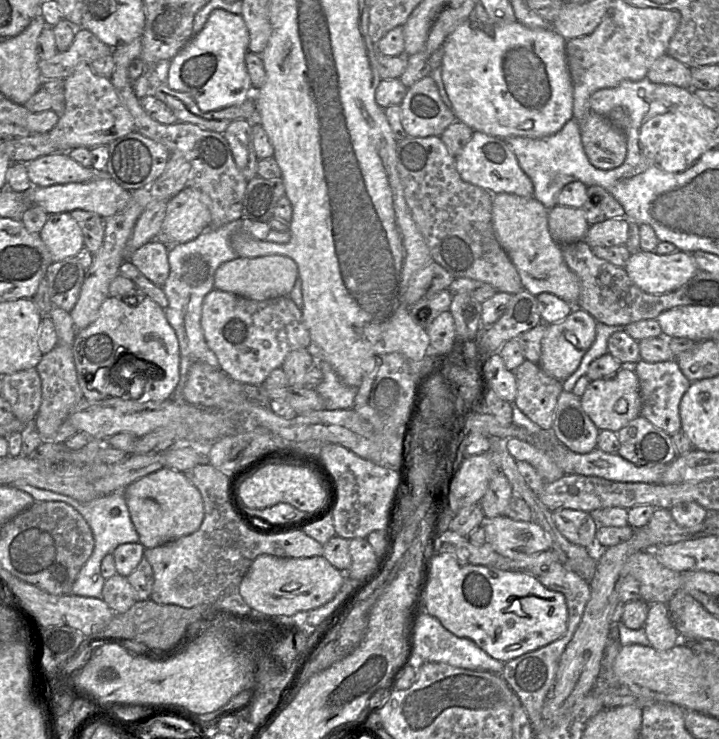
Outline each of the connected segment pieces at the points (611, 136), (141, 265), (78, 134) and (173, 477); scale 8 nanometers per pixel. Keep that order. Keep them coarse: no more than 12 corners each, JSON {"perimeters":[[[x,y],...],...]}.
{"perimeters":[[[590,111],[579,122],[592,166],[623,164],[627,137]],[[152,240],[129,255],[151,282],[169,276],[169,246]],[[83,65],[64,79],[49,131],[61,152],[136,131],[110,79]],[[168,467],[123,490],[145,549],[199,529],[199,490]]]}

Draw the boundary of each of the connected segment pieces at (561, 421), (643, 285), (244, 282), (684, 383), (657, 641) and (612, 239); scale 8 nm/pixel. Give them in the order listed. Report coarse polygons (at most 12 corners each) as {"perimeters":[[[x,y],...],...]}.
{"perimeters":[[[562,390],[552,432],[570,451],[597,448],[580,397]],[[640,250],[624,269],[650,294],[675,291],[699,271],[692,254]],[[284,255],[221,264],[214,288],[264,301],[286,297],[298,278]],[[675,359],[633,369],[640,415],[673,435],[691,381]],[[667,603],[649,604],[643,628],[649,646],[669,650],[680,641]],[[627,219],[590,225],[584,241],[591,247],[625,245]]]}

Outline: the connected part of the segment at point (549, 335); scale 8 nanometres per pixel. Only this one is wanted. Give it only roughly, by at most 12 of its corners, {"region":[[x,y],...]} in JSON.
{"region":[[575,307],[547,324],[538,365],[559,381],[577,370],[597,321]]}

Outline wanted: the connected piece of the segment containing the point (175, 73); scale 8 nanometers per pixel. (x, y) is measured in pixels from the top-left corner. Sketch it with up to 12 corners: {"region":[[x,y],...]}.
{"region":[[213,11],[166,83],[205,112],[254,91],[240,14]]}

